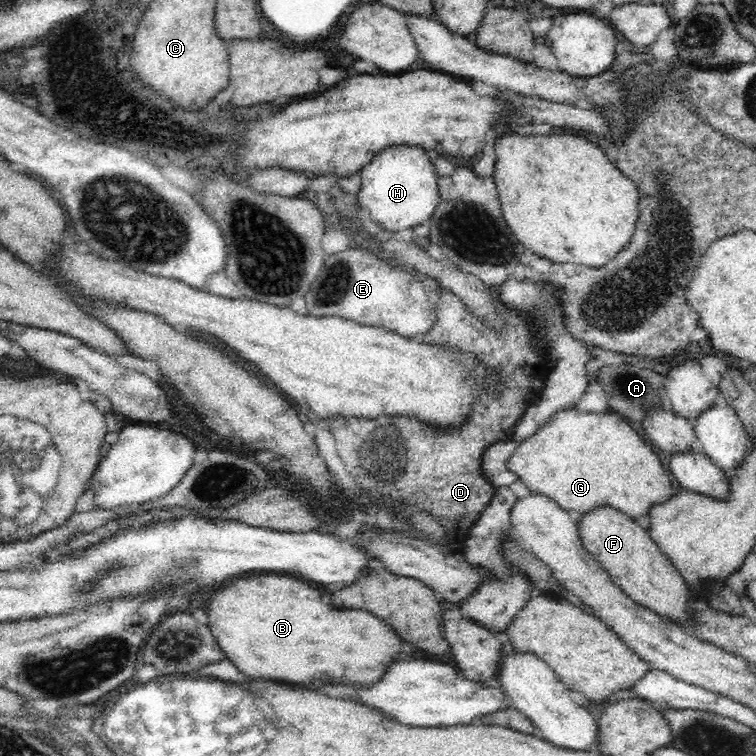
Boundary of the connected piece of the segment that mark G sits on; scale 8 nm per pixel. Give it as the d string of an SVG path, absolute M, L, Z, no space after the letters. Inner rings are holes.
M575 404L556 411L547 422L540 423L537 429L526 439L518 441L514 438L494 442L481 458L481 470L485 478L496 487L508 486L520 478L528 490L540 491L549 495L557 505L567 511L573 510L580 515L596 505L617 507L632 519L646 516L652 503L668 498L672 482L652 452L652 448L630 428L623 416L616 414L584 414Z

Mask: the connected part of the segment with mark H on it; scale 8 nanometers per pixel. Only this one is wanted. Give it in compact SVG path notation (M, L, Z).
M392 146L361 168L361 188L356 196L356 204L360 204L360 209L368 208L372 221L387 232L412 229L424 220L430 220L430 214L434 212L439 199L438 176L434 164L428 154L418 146Z

